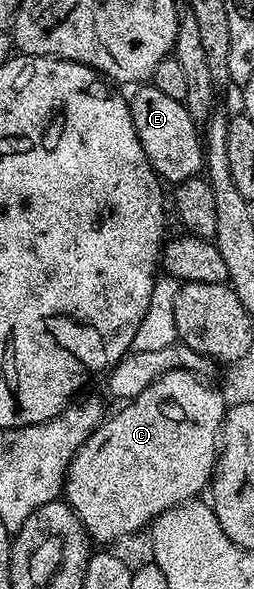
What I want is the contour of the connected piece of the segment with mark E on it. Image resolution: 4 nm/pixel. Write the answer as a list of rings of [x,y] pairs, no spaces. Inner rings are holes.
[[[151,83],[134,88],[132,93],[133,97],[130,96],[128,102],[131,119],[135,123],[135,135],[139,135],[139,143],[143,143],[143,151],[157,176],[165,183],[198,176],[205,163],[203,137],[198,122],[191,119],[185,102],[170,99]]]

